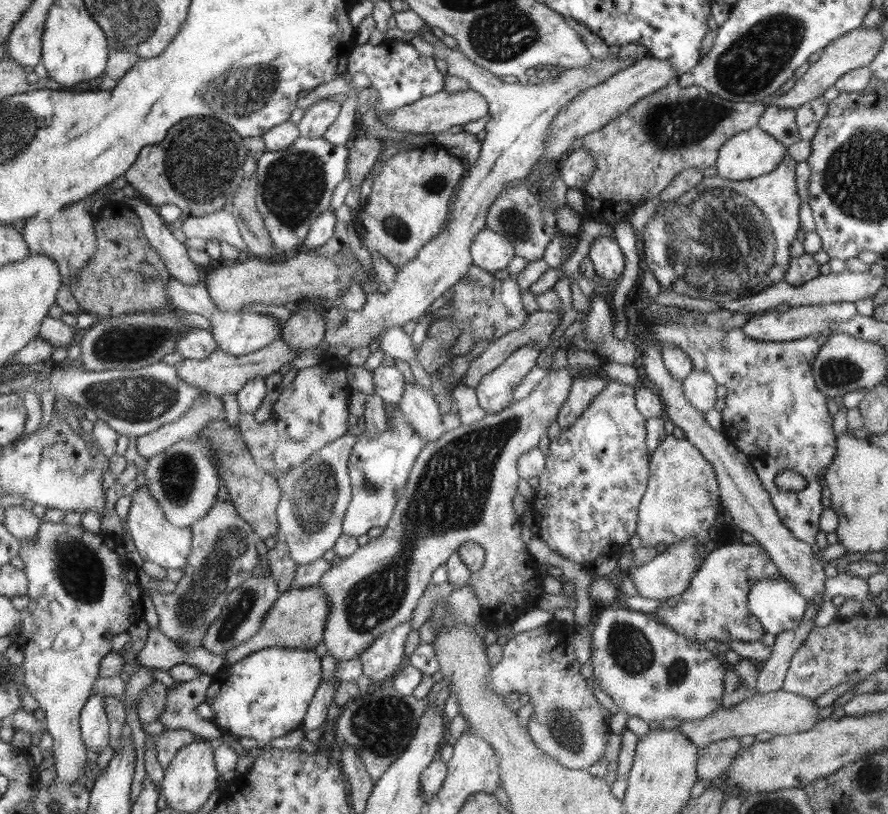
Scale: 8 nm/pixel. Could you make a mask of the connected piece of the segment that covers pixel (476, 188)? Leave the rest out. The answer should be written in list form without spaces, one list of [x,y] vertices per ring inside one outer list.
[[[424,26],[418,33],[420,38],[434,46],[434,58],[438,57],[447,62],[447,74],[464,78],[469,82],[470,89],[487,99],[490,118],[484,128],[486,136],[481,142],[480,158],[474,166],[469,166],[454,192],[452,210],[445,229],[432,240],[426,241],[418,254],[397,272],[394,286],[388,289],[388,292],[368,293],[360,310],[341,311],[336,307],[327,309],[325,337],[319,346],[312,350],[324,358],[328,358],[326,348],[329,346],[339,347],[342,353],[358,347],[368,347],[372,338],[379,338],[379,334],[386,328],[401,328],[409,320],[416,321],[436,298],[464,278],[473,264],[473,238],[485,229],[490,205],[509,182],[524,180],[535,169],[535,164],[541,161],[553,118],[577,94],[604,82],[610,75],[635,63],[631,57],[604,60],[593,58],[586,66],[563,70],[558,78],[550,77],[540,84],[507,83],[466,58],[459,49],[452,49],[440,37],[435,36],[431,28]]]

